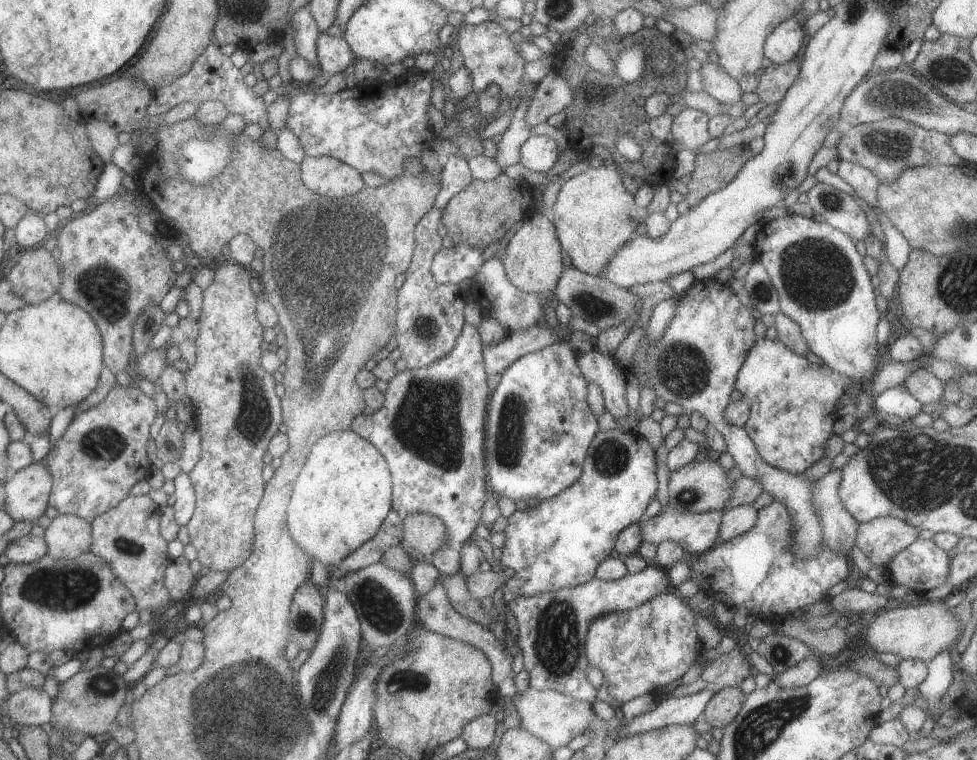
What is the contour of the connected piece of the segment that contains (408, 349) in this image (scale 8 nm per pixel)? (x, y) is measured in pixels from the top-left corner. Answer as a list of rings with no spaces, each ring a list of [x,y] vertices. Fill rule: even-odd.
[[[432,207],[417,222],[413,232],[415,249],[412,261],[405,270],[405,282],[396,290],[393,338],[407,370],[419,370],[441,360],[441,356],[453,348],[465,323],[462,309],[467,296],[464,289],[451,283],[437,284],[429,270],[433,256],[442,248],[442,240],[437,235],[441,214],[439,208]]]

